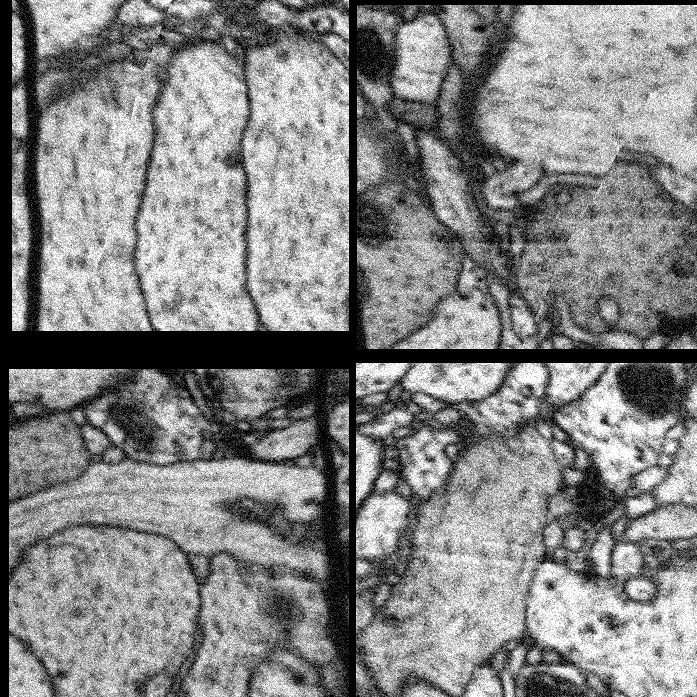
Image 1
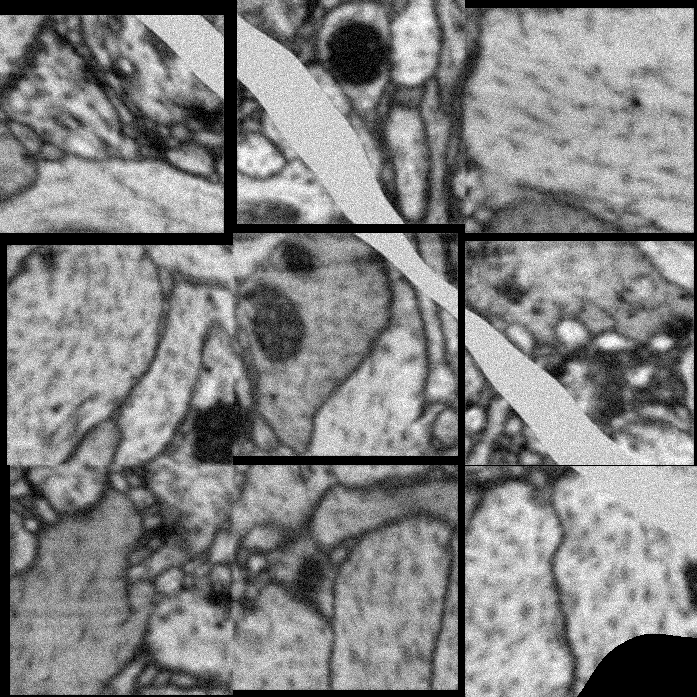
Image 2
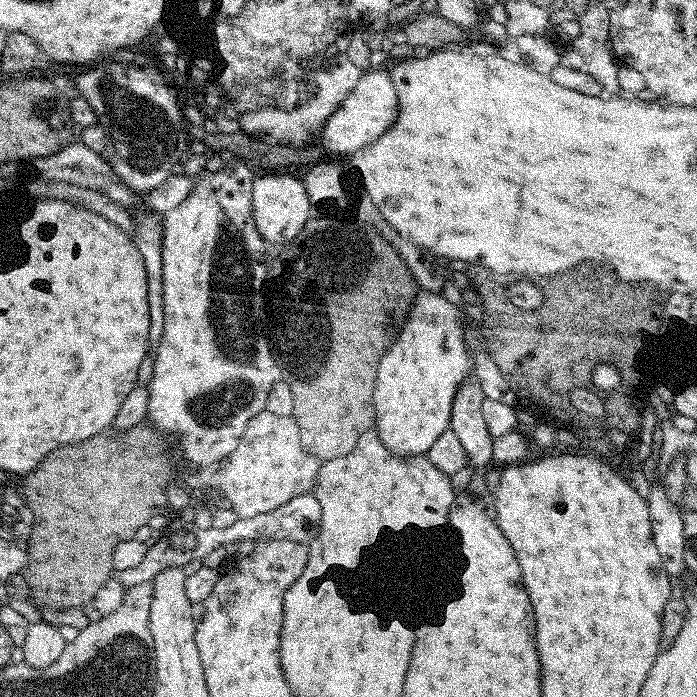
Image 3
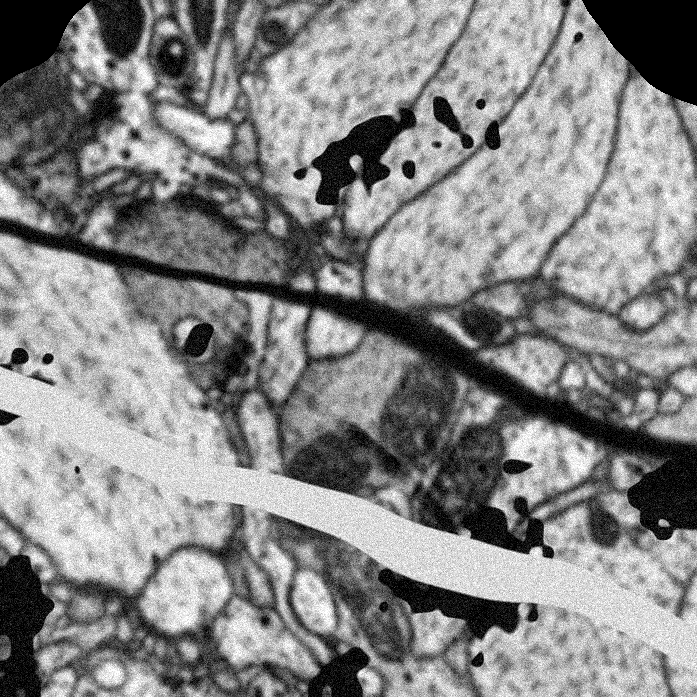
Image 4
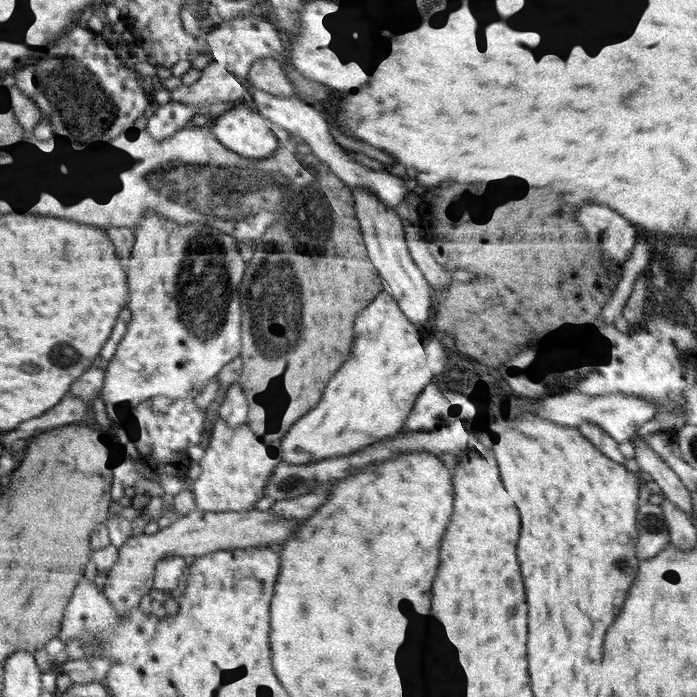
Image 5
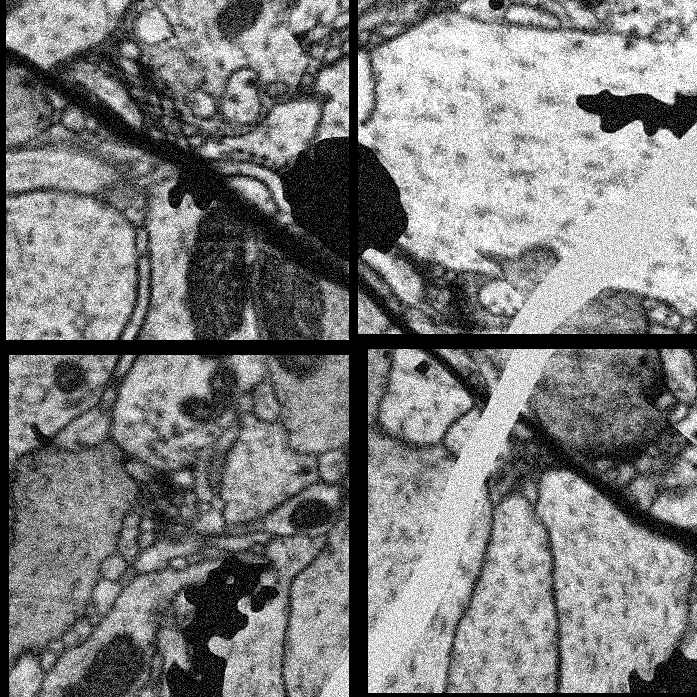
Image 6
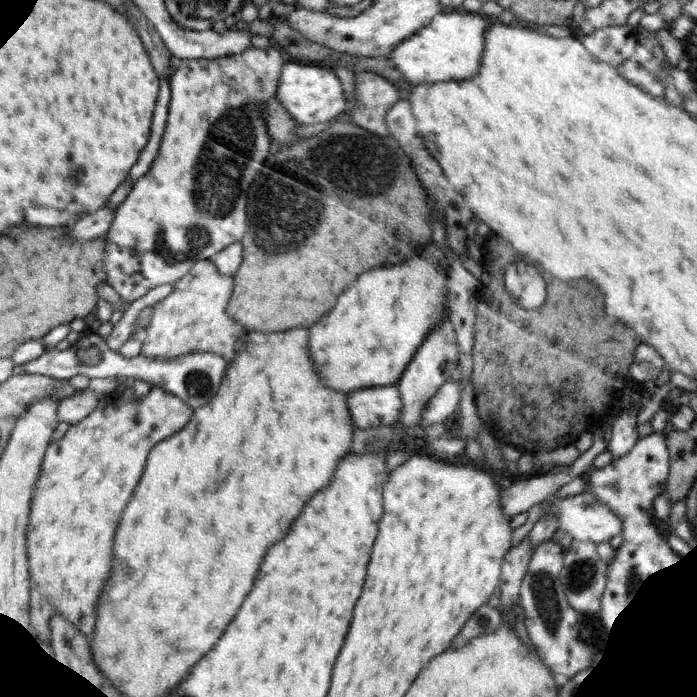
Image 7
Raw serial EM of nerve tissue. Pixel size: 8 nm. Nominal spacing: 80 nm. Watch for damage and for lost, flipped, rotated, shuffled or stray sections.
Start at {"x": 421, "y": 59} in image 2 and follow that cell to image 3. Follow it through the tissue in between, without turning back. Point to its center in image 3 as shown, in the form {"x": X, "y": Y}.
{"x": 371, "y": 107}

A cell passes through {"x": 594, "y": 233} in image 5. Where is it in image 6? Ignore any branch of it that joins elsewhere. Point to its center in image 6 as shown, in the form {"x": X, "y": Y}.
{"x": 680, "y": 364}

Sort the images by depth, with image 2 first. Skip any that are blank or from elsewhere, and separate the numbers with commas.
2, 1, 5, 4, 6, 7, 3

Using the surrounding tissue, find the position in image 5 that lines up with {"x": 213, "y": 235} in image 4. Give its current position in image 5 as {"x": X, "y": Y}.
{"x": 537, "y": 321}

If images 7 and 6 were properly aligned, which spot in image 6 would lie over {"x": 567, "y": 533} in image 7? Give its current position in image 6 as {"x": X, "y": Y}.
{"x": 696, "y": 522}

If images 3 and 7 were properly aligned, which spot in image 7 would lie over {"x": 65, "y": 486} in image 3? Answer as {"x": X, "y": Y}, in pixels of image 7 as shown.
{"x": 25, "y": 259}

